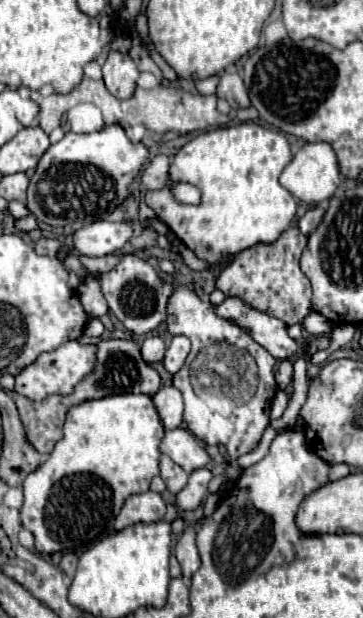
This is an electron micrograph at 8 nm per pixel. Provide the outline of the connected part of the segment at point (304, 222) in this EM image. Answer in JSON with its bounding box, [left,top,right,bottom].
[299,207,325,237]

